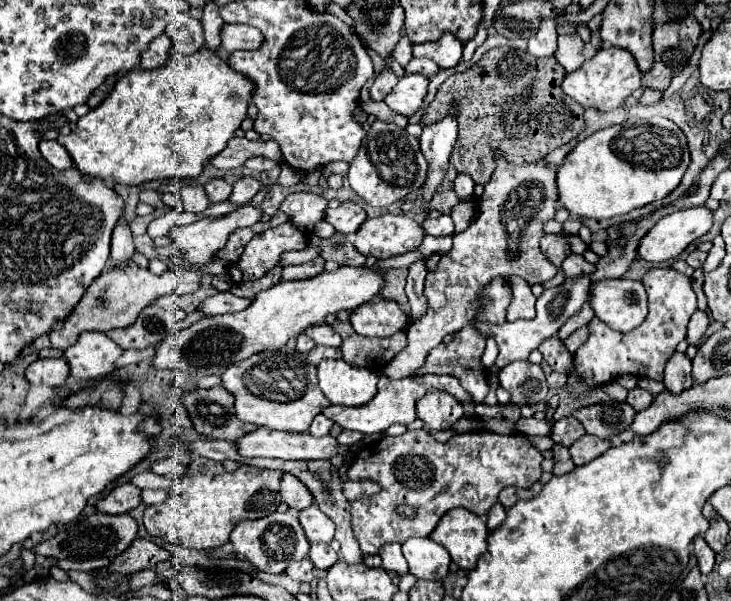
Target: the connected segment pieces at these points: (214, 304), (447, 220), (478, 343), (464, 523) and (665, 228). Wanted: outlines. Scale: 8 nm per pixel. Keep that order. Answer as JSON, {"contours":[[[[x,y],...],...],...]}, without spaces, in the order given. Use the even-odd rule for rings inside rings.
{"contours":[[[[229,290],[219,292],[215,296],[209,296],[207,300],[203,300],[197,310],[211,316],[211,314],[227,314],[227,312],[239,312],[243,308],[247,308],[249,300],[247,298],[239,298],[235,294],[231,294]]],[[[439,216],[439,218],[427,218],[423,222],[423,228],[431,236],[453,236],[453,220],[451,216]]],[[[471,322],[471,324],[467,324],[467,328],[461,328],[459,332],[455,332],[453,342],[439,344],[437,348],[433,348],[429,352],[427,360],[425,360],[423,370],[417,370],[417,374],[451,374],[471,394],[471,404],[483,404],[485,396],[489,394],[489,384],[487,384],[487,378],[485,378],[485,366],[481,364],[485,340],[487,340],[487,336],[479,334],[473,328],[473,322]]],[[[455,508],[439,520],[431,532],[431,540],[447,548],[457,566],[471,570],[487,550],[487,534],[489,530],[481,516],[475,516],[465,508]]],[[[705,206],[685,208],[663,216],[639,242],[639,260],[665,262],[677,258],[693,240],[709,232],[713,212]]]]}

